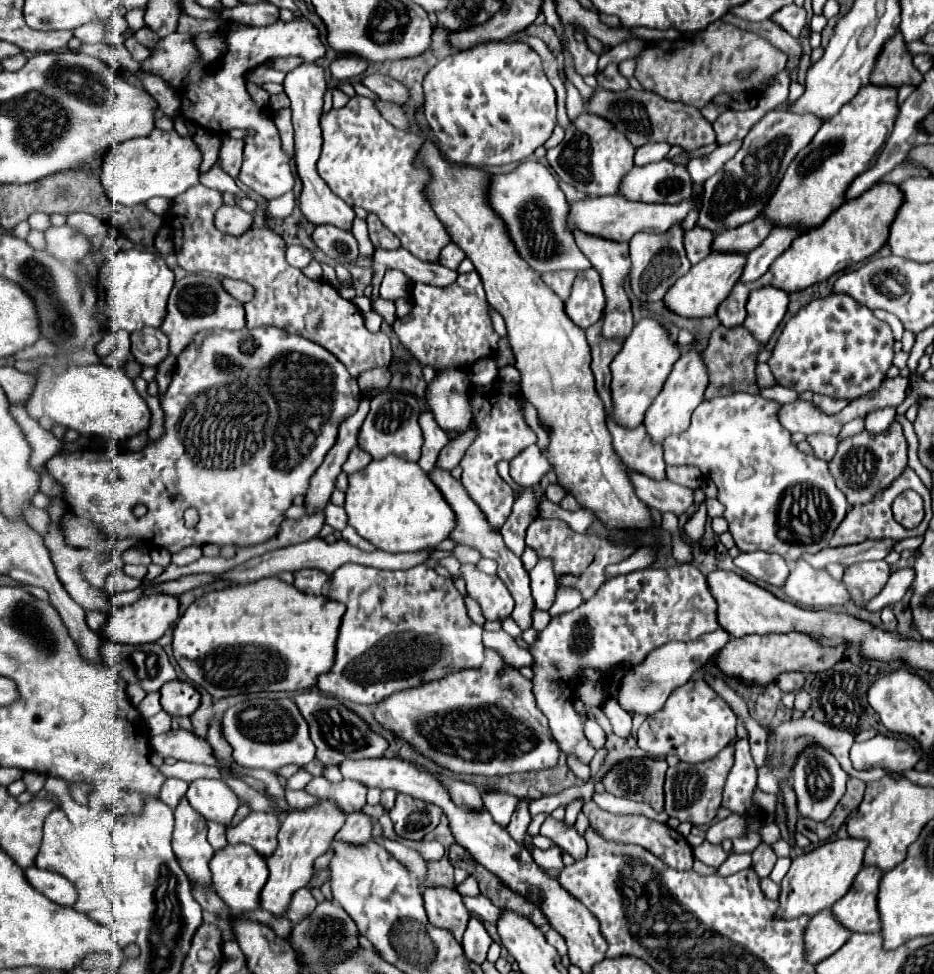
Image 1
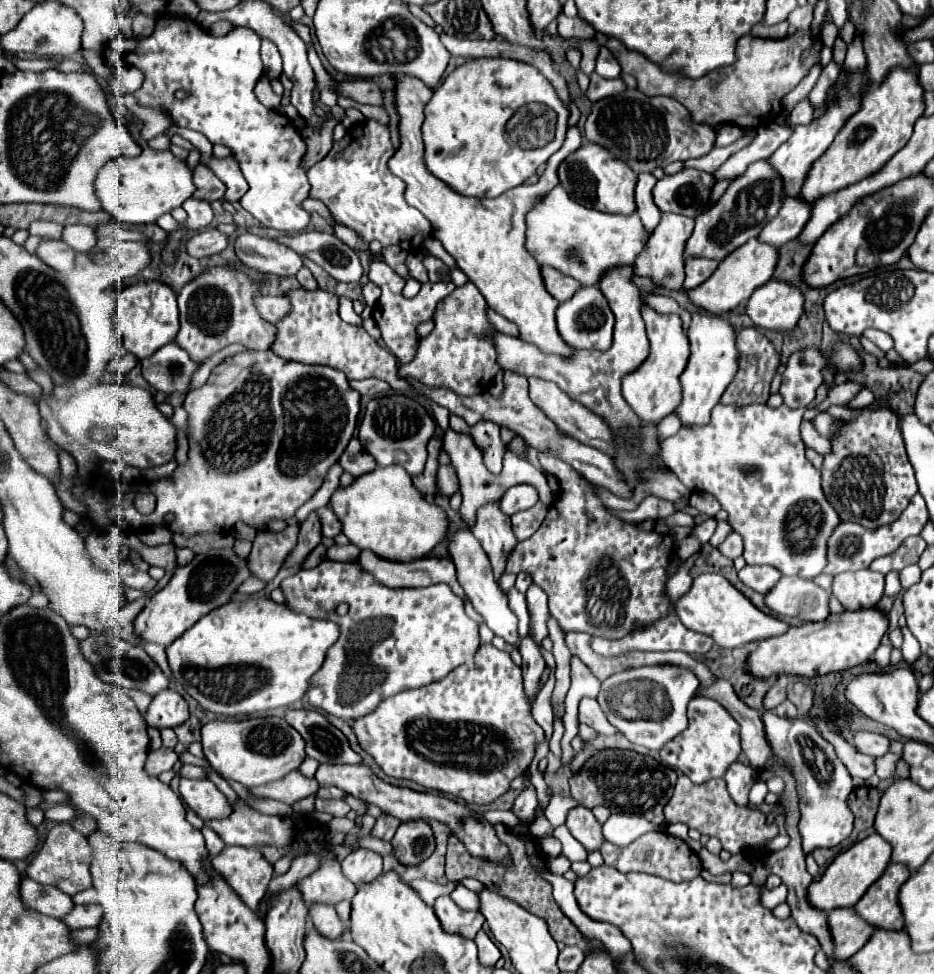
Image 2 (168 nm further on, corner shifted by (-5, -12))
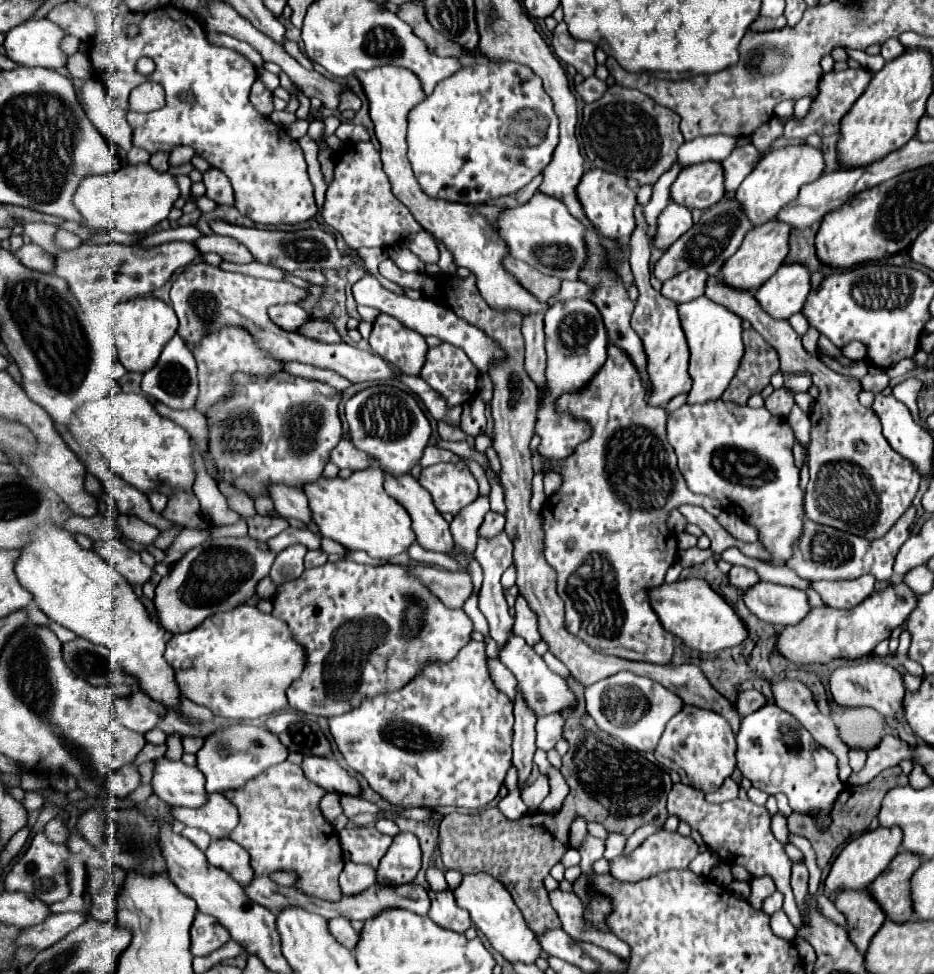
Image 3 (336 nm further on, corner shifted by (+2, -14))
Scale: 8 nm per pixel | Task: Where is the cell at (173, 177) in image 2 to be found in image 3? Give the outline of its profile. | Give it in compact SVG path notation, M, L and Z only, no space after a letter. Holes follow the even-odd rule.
M149 162L125 164L115 172L103 176L87 176L81 180L73 202L83 214L85 224L115 232L145 232L167 218L175 200L179 198L179 184L171 172L159 172Z

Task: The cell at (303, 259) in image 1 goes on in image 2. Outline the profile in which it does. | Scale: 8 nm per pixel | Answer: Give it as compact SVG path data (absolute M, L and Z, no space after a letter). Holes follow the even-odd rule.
M240 234L234 240L234 250L238 260L260 272L296 276L296 272L302 268L302 258L294 250L256 234Z

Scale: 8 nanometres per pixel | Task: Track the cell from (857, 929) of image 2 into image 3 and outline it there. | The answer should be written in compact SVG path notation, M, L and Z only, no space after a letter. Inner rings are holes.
M869 890L841 892L835 898L835 908L845 916L845 930L851 942L865 952L871 938L885 922L885 914L879 904L869 896Z

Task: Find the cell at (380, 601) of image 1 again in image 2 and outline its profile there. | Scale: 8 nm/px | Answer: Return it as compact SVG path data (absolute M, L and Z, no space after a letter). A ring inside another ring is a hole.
M326 558L316 568L302 568L294 576L288 576L282 580L280 588L286 598L284 604L290 610L306 614L312 620L330 620L338 624L340 636L328 648L324 666L310 678L306 698L314 708L342 720L370 714L388 696L428 686L430 682L444 678L456 666L472 662L472 654L476 654L476 646L480 646L478 624L466 616L464 600L454 596L444 584L428 588L388 588L358 562L334 562ZM340 604L348 606L346 614L338 614Z

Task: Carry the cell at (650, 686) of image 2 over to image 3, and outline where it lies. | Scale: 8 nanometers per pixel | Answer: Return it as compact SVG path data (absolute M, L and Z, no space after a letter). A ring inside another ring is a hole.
M619 672L587 686L585 704L589 716L603 732L617 736L641 752L653 752L657 748L667 722L683 708L683 700L675 692L669 692L663 684L635 676L631 672Z

